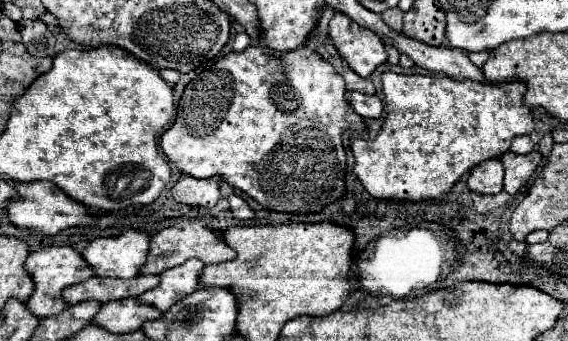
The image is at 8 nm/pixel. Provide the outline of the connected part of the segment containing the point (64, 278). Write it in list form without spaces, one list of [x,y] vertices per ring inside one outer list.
[[[61,245],[61,247],[43,247],[35,253],[31,253],[25,261],[25,269],[27,273],[31,275],[33,283],[35,283],[35,291],[33,295],[29,297],[29,301],[25,303],[27,309],[31,309],[31,313],[35,313],[35,317],[43,319],[43,317],[51,317],[51,315],[57,315],[61,313],[67,305],[65,301],[61,299],[61,291],[65,287],[71,287],[71,285],[77,285],[77,283],[83,283],[87,281],[91,275],[93,275],[93,269],[87,267],[87,263],[83,261],[81,253],[77,253],[73,247],[69,245]]]

